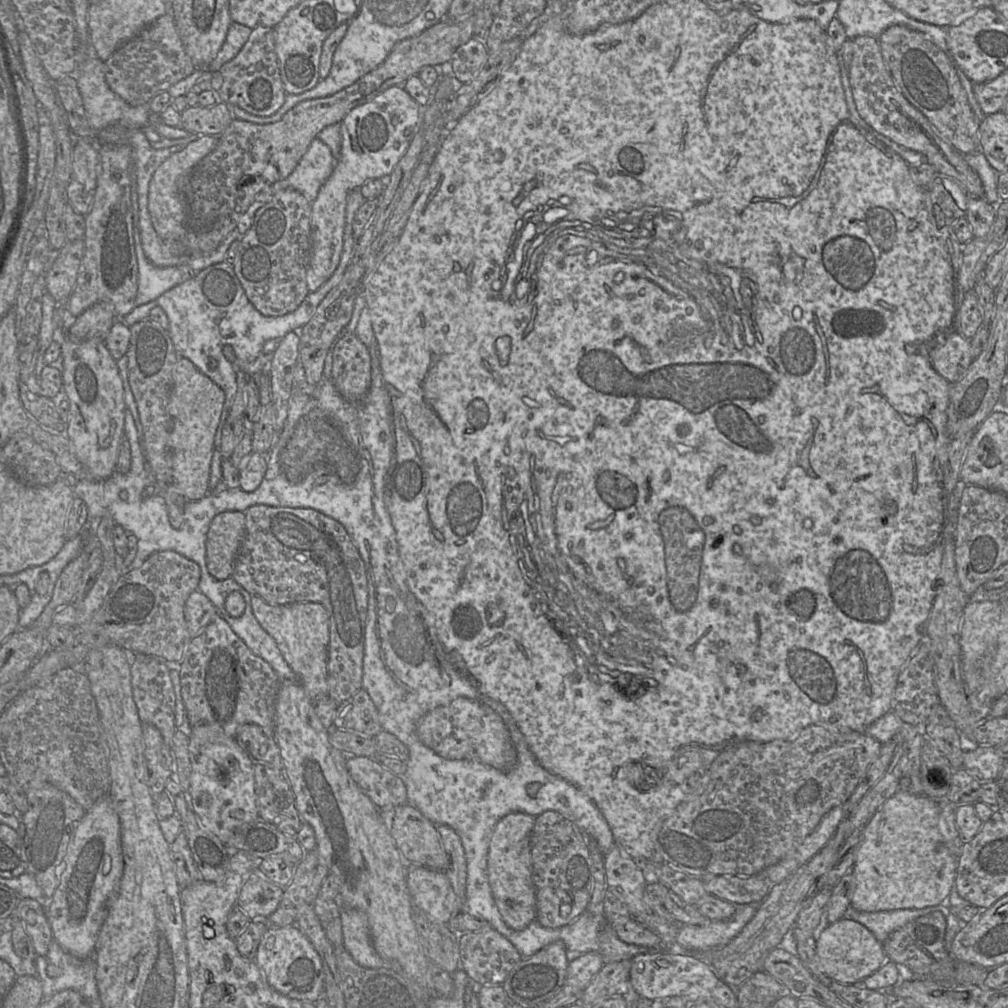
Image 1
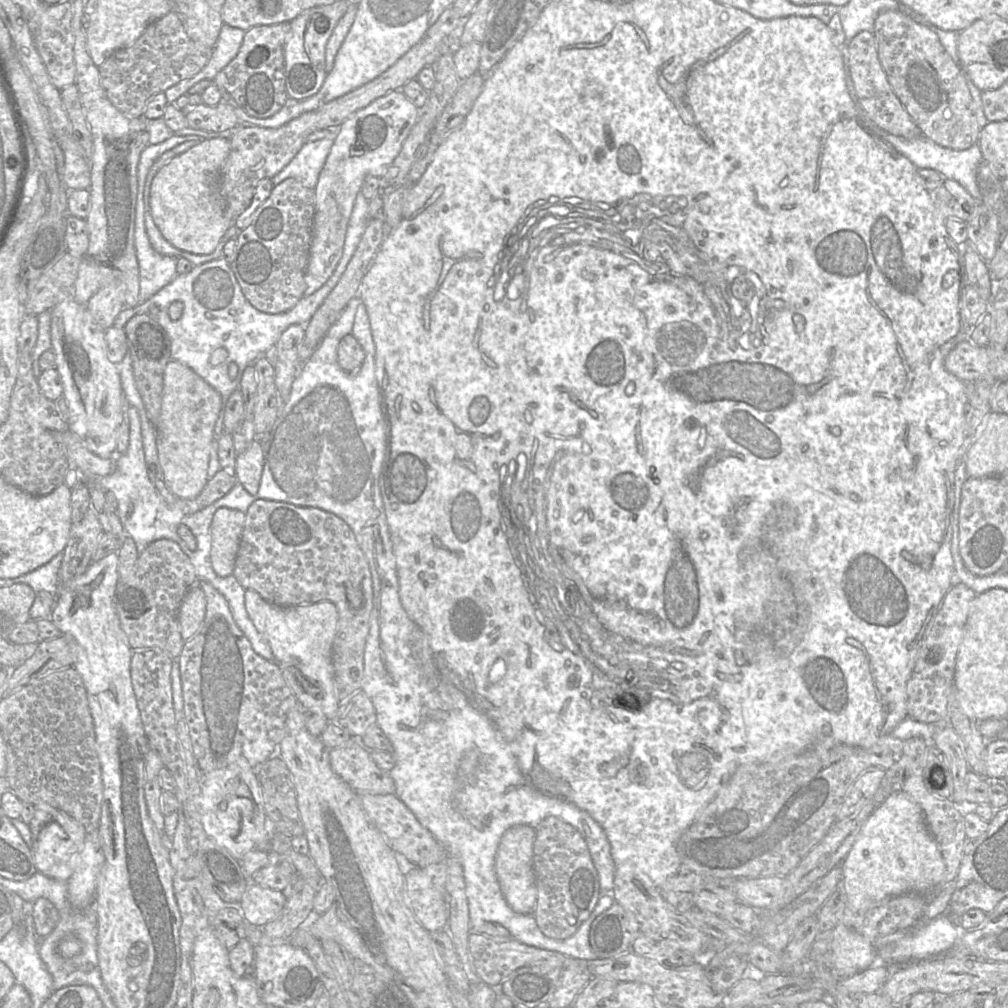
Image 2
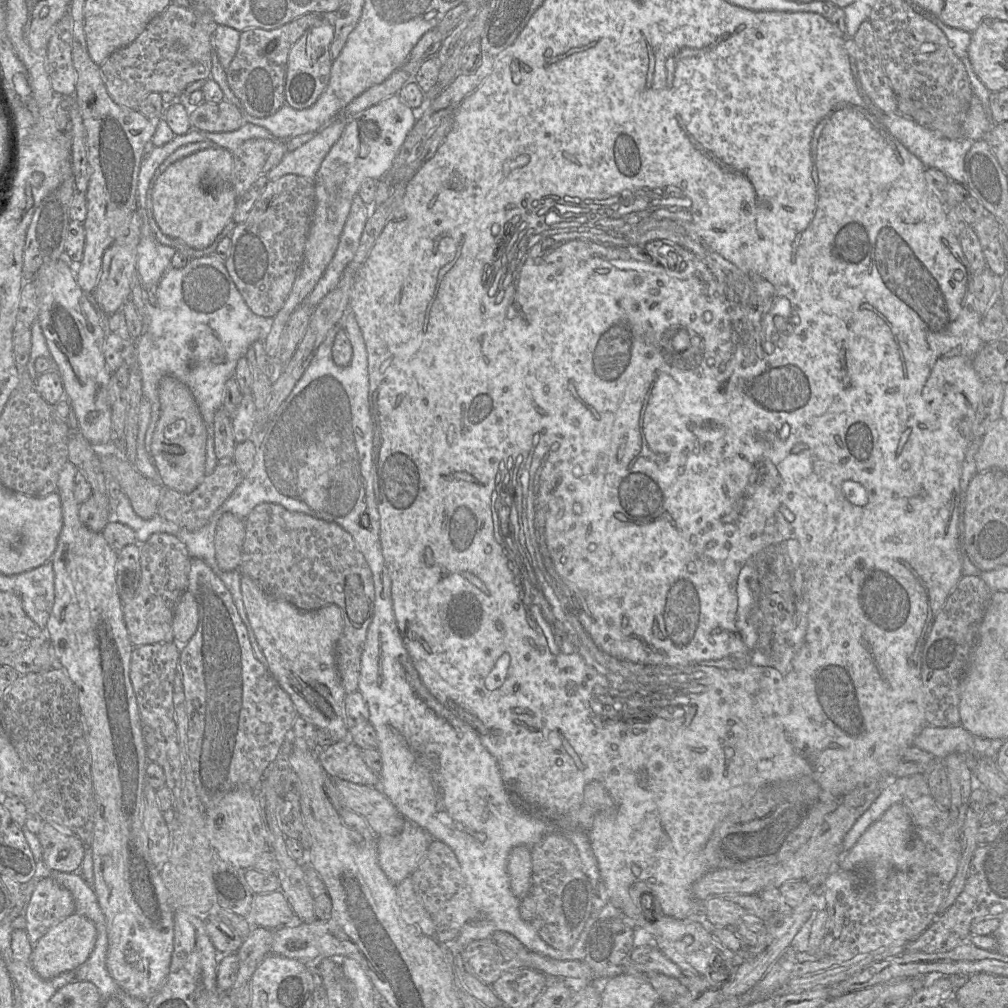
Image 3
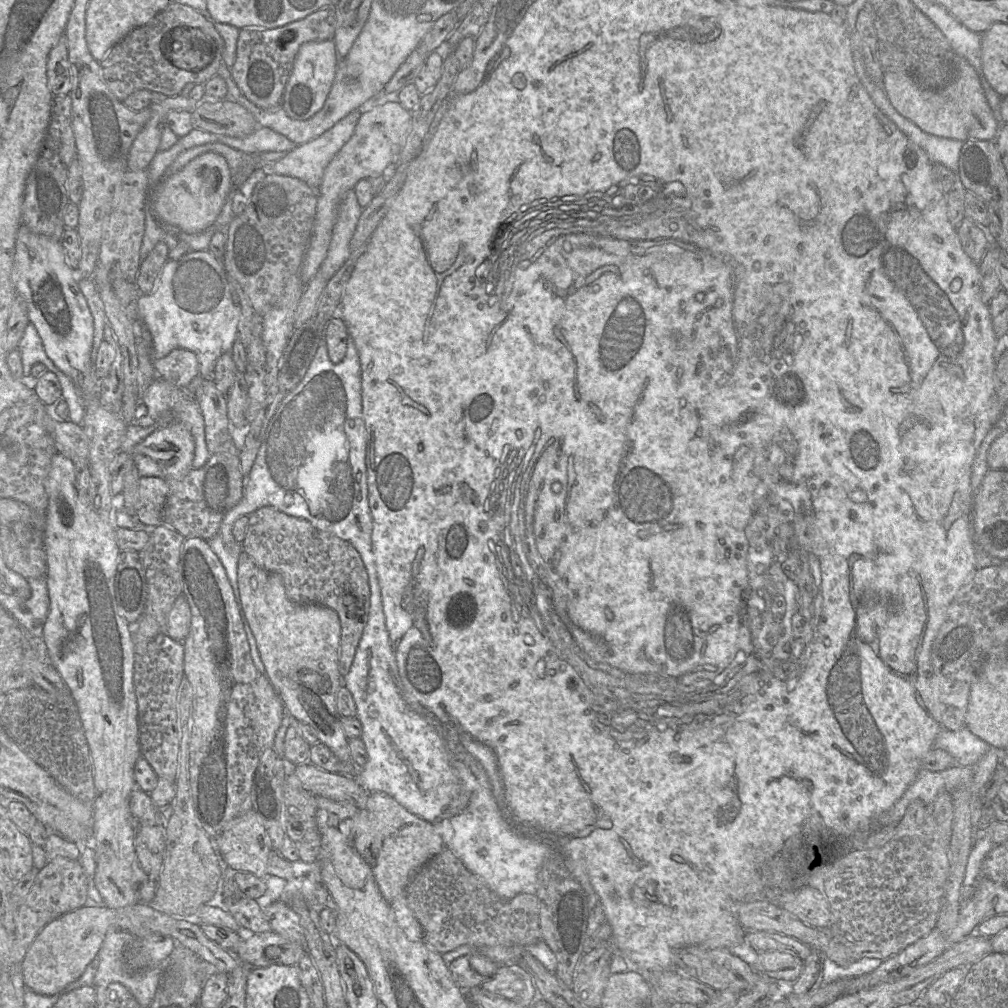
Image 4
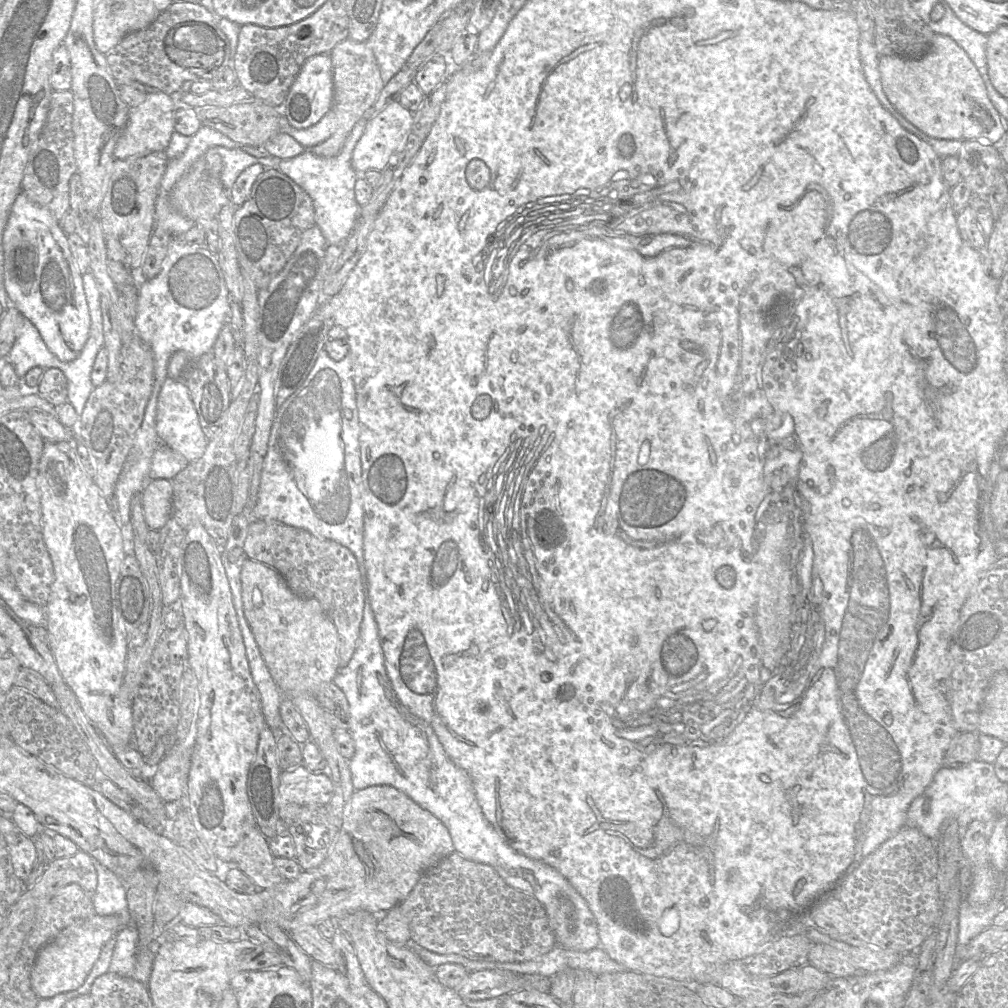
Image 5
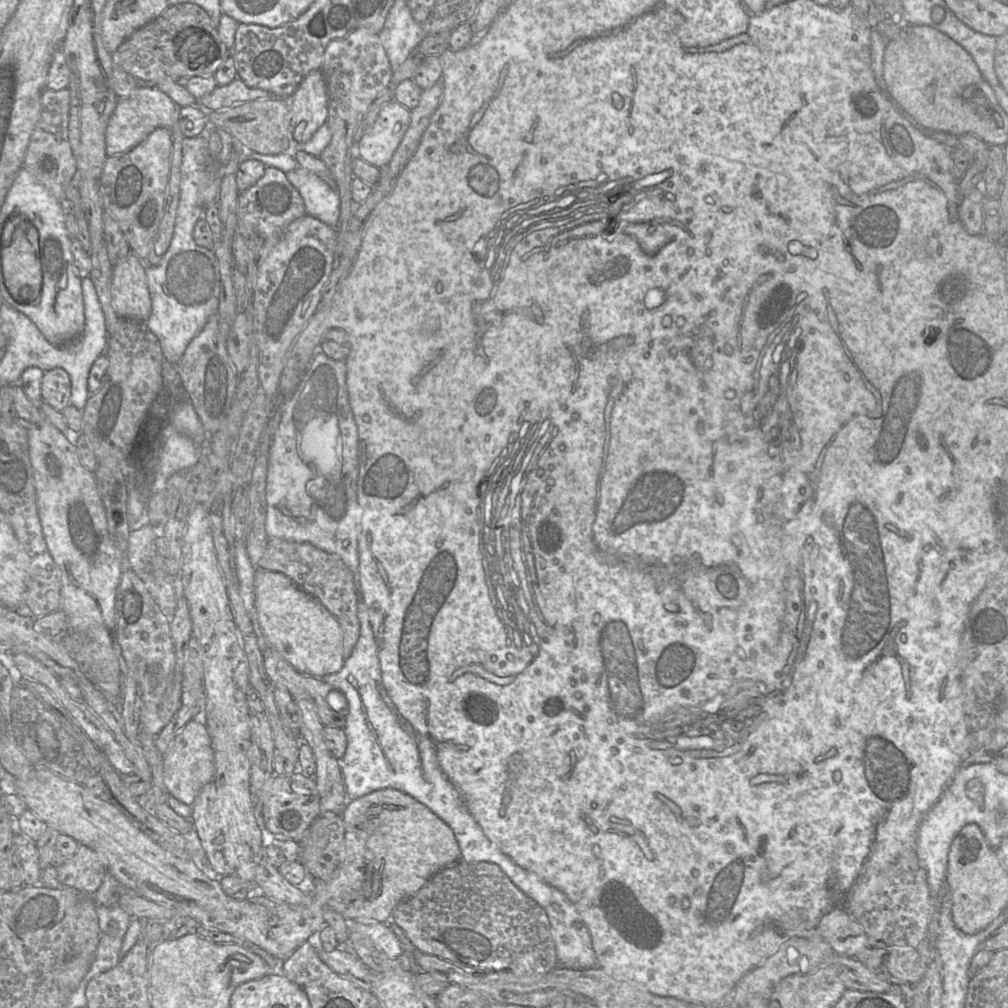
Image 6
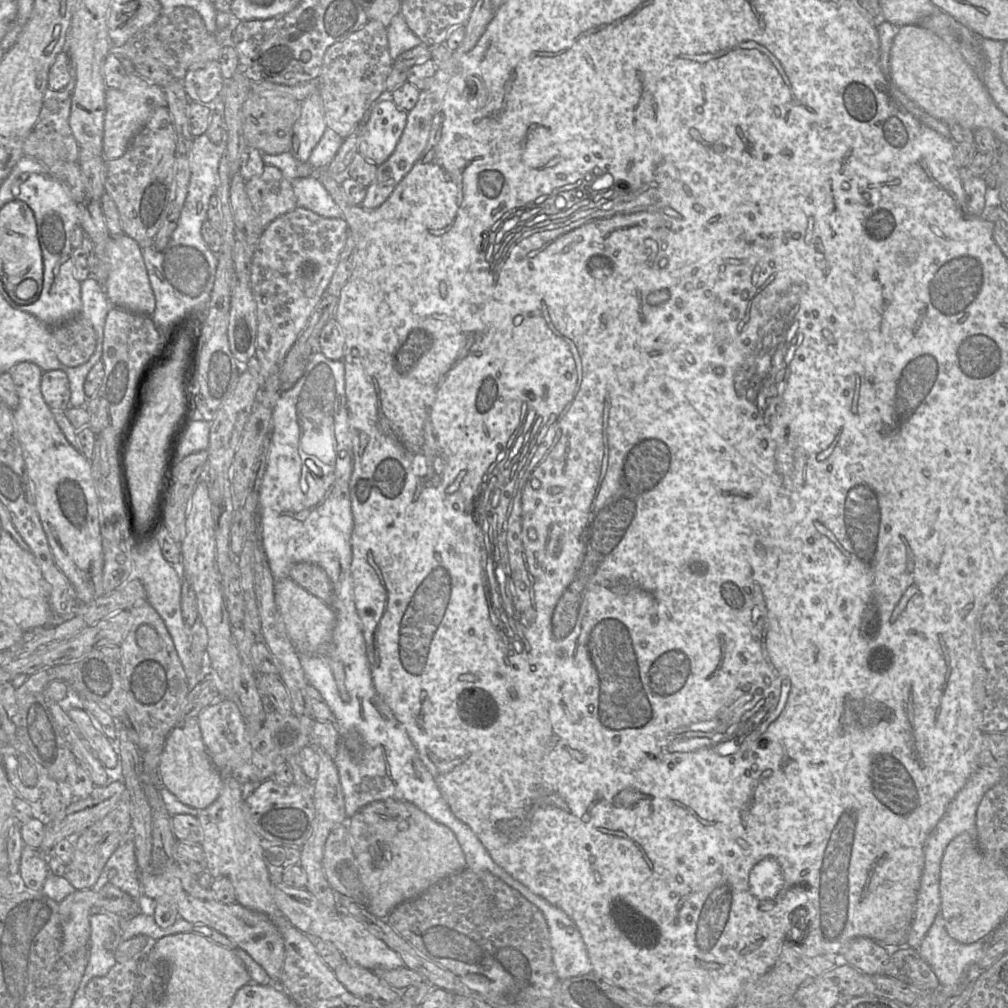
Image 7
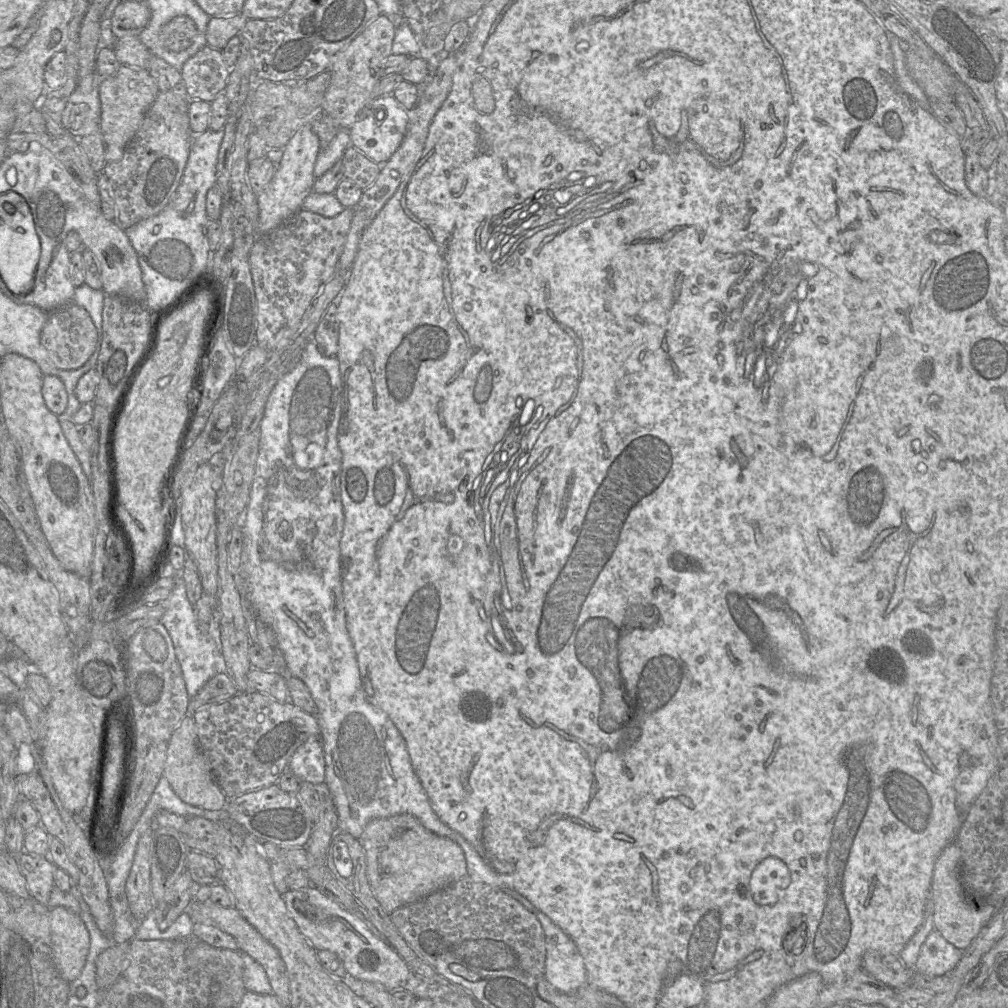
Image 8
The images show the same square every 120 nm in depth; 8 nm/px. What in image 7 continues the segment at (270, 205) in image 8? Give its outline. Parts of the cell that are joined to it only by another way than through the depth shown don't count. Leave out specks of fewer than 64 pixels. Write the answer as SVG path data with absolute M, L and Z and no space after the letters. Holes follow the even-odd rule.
M319 91L314 92L301 102L301 113L293 126L293 137L299 141L298 150L293 150L291 144L290 153L300 162L306 163L309 157L326 131L327 125L324 118L323 103Z

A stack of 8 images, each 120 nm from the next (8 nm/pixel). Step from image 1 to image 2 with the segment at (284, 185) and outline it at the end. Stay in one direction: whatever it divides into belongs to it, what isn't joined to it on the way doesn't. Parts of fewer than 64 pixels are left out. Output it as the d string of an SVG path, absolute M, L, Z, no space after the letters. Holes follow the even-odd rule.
M323 138L306 142L294 158L278 174L272 177L275 186L287 178L298 180L303 186L315 189L334 140Z

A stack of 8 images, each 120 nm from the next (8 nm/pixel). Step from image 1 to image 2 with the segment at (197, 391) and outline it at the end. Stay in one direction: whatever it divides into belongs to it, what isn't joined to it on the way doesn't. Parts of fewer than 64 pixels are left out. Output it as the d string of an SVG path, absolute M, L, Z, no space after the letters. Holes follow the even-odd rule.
M171 359L164 371L162 408L156 426L156 445L163 480L181 499L196 498L205 487L214 428L222 408L222 397L186 364Z

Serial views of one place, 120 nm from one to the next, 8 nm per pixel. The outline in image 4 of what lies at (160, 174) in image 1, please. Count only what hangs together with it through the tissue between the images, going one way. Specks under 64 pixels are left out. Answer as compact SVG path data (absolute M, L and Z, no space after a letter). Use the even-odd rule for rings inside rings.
M209 152L191 160L169 179L161 177L157 185L149 189L147 202L151 203L158 224L164 221L185 233L197 234L215 222L232 190L232 174L226 159L218 153Z

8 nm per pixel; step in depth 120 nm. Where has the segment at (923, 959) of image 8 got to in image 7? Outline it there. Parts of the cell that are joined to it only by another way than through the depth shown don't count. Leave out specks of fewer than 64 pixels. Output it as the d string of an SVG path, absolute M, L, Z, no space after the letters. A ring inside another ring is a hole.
M939 912L917 950L921 958L931 967L941 986L962 985L968 978L974 978L979 974L977 963L987 948L988 937L972 944L956 941L948 934L944 918Z

